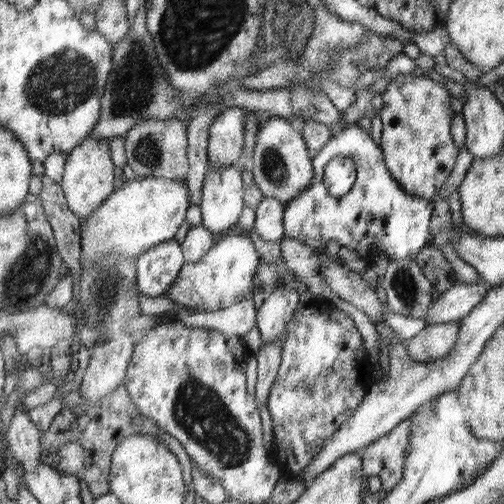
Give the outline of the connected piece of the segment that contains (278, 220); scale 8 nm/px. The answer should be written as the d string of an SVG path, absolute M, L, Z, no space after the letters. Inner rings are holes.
M264 197L255 209L254 228L260 238L269 242L285 237L284 214L286 205L276 198Z

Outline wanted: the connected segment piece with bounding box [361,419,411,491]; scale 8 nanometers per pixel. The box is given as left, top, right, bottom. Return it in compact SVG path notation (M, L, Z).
M411 420L397 426L393 433L373 442L361 452L367 476L378 476L383 488L393 490L403 480L406 454L411 437Z

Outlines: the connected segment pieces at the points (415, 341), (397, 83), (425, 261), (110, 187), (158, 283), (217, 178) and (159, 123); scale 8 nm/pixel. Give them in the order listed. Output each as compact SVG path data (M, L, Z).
M460 323L428 324L419 336L410 338L408 353L415 362L443 359L455 348L460 335Z
M399 73L387 78L391 82L383 93L384 104L379 113L383 124L380 145L386 164L407 194L432 200L447 182L460 156L459 146L449 133L453 116L458 114L453 108L453 97L443 83L425 74Z
M432 242L421 250L415 260L439 293L444 293L458 282L453 265Z
M89 137L68 153L66 171L60 184L70 209L79 218L87 218L115 192L121 181L115 176L115 164L111 158L111 140Z
M173 239L160 244L139 256L136 262L137 286L152 297L167 295L185 263L182 243Z
M235 165L211 168L206 174L200 207L204 225L216 236L238 229L245 188L243 174Z
M180 118L169 120L144 120L132 128L125 137L127 165L136 177L159 176L169 180L186 180L189 176L188 123Z

